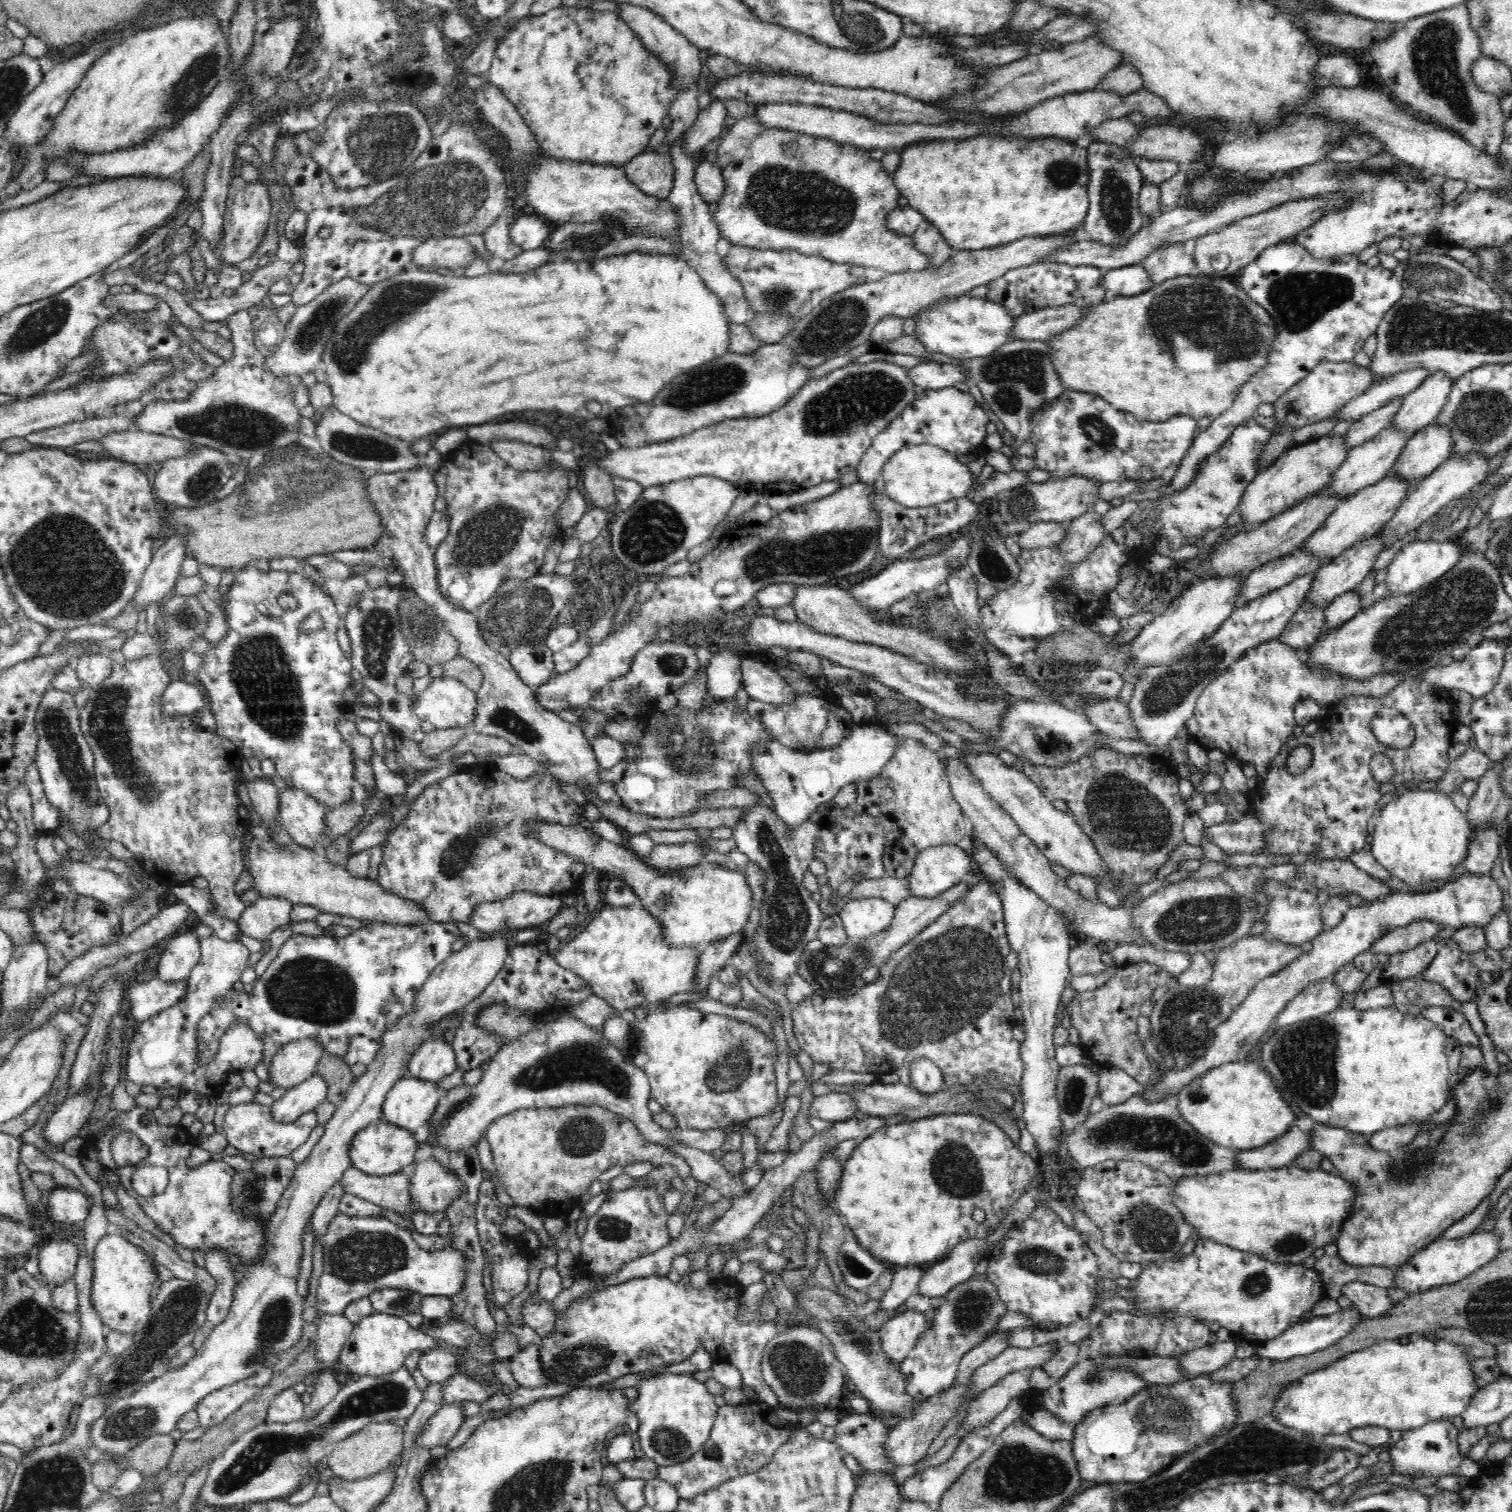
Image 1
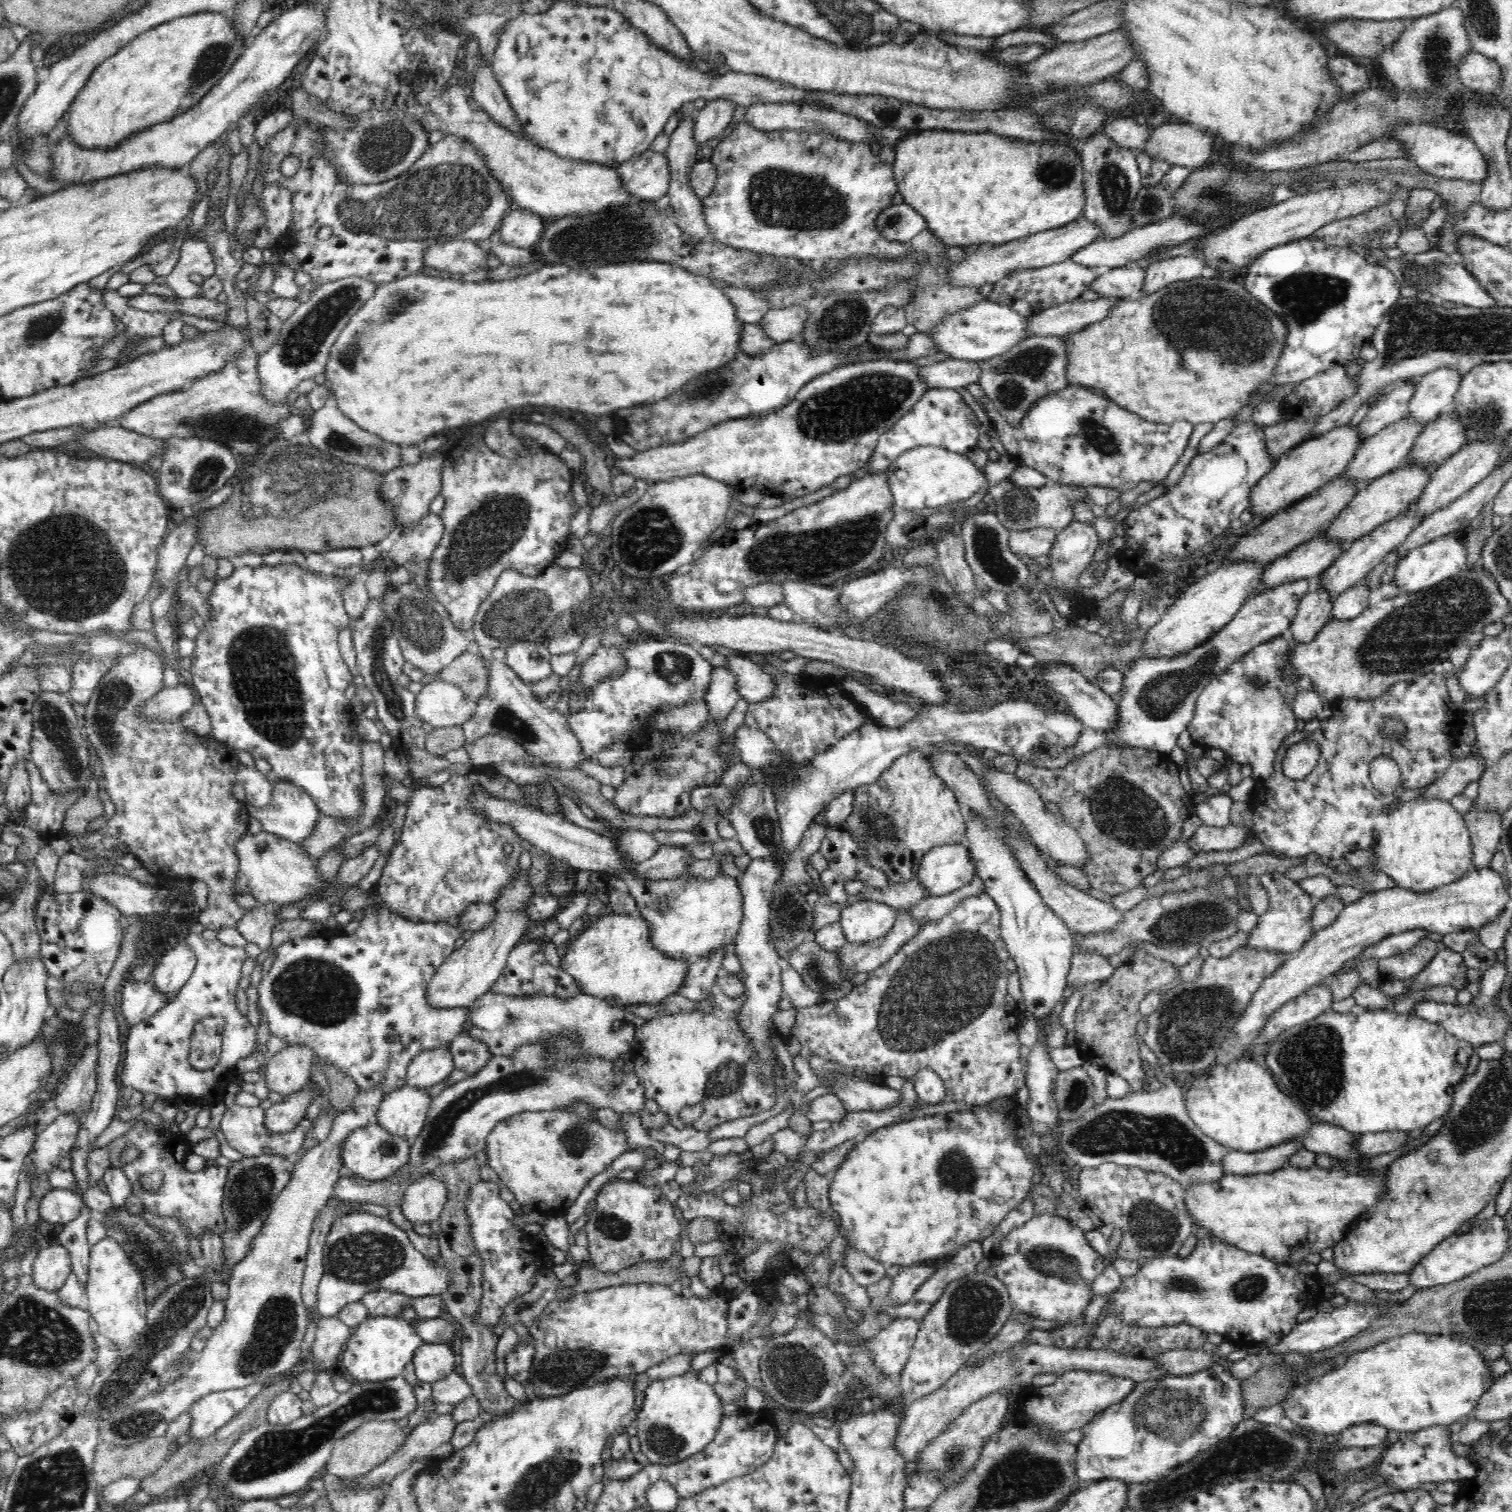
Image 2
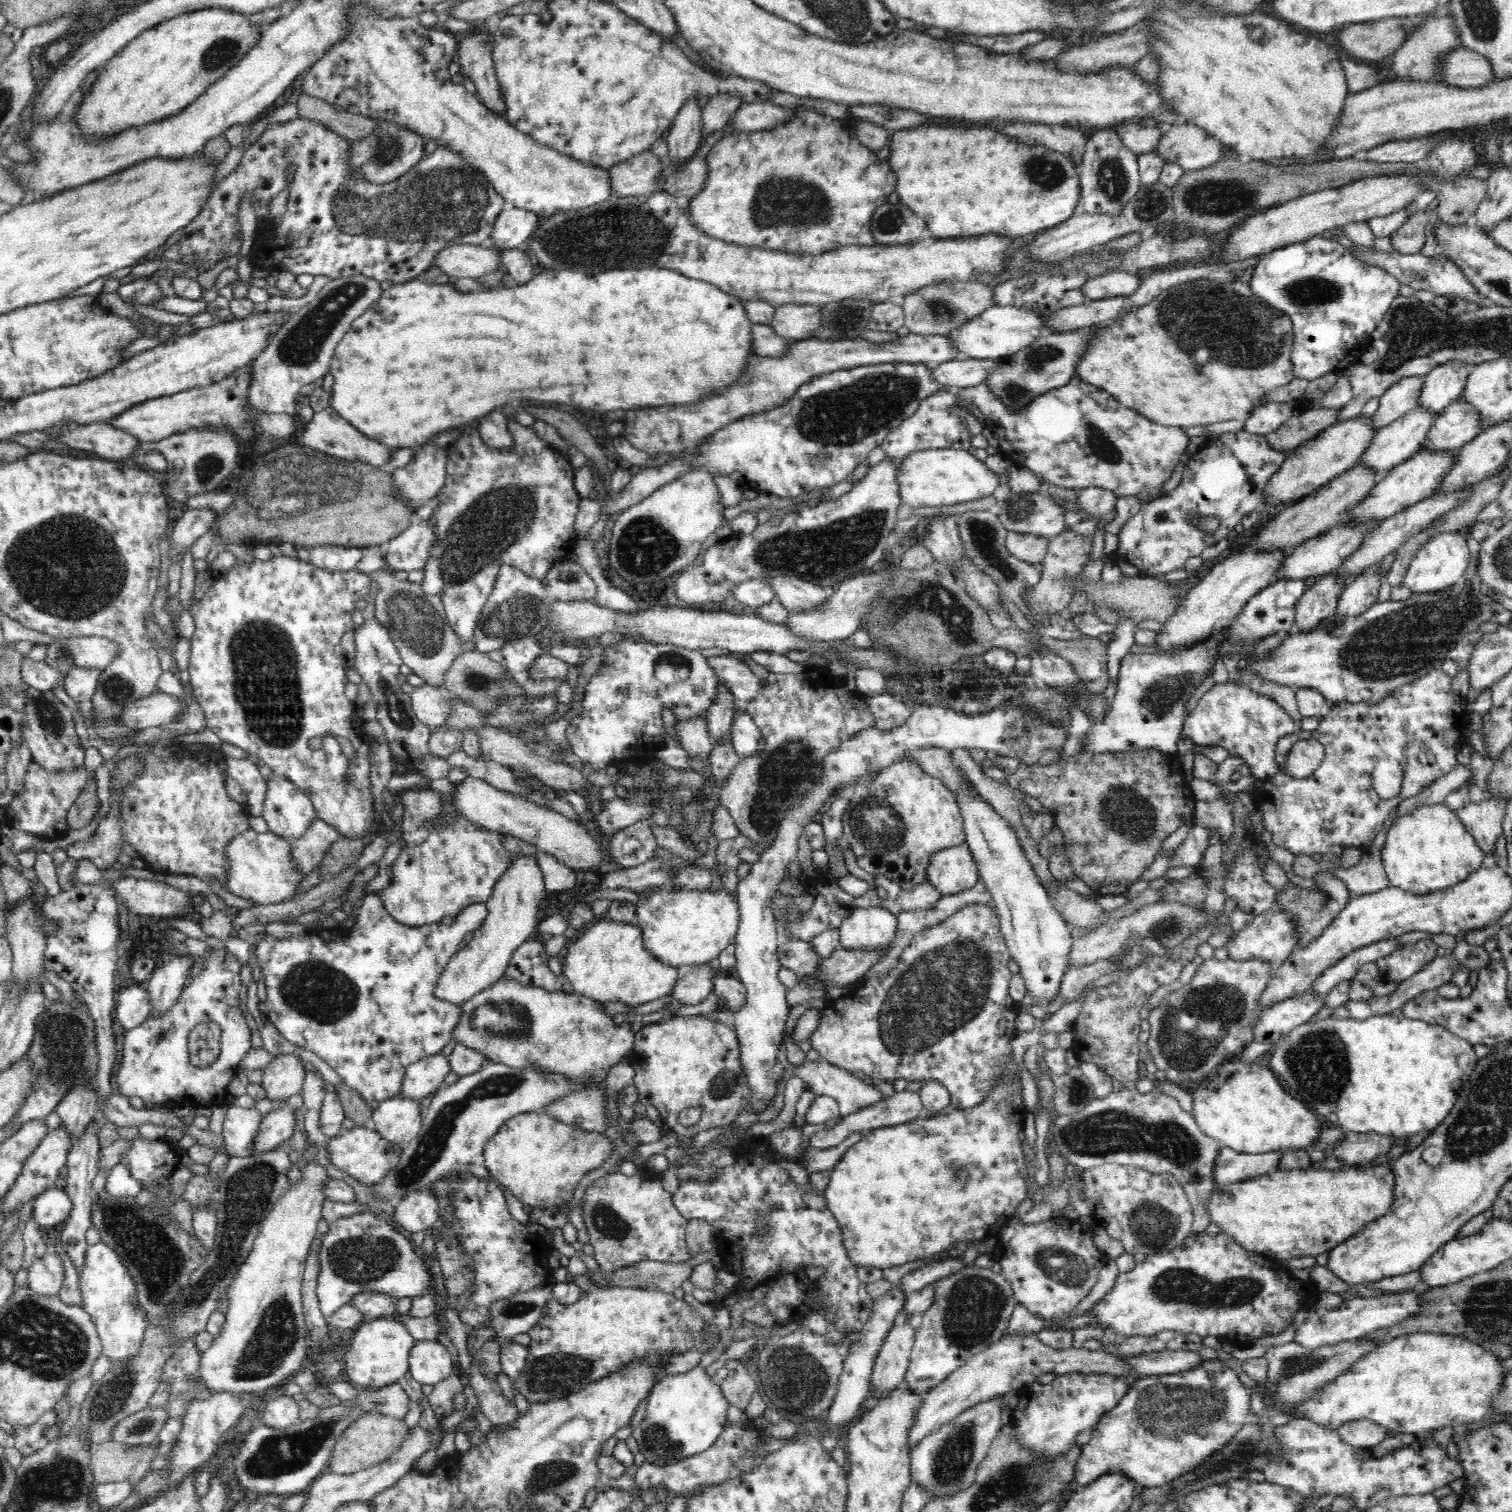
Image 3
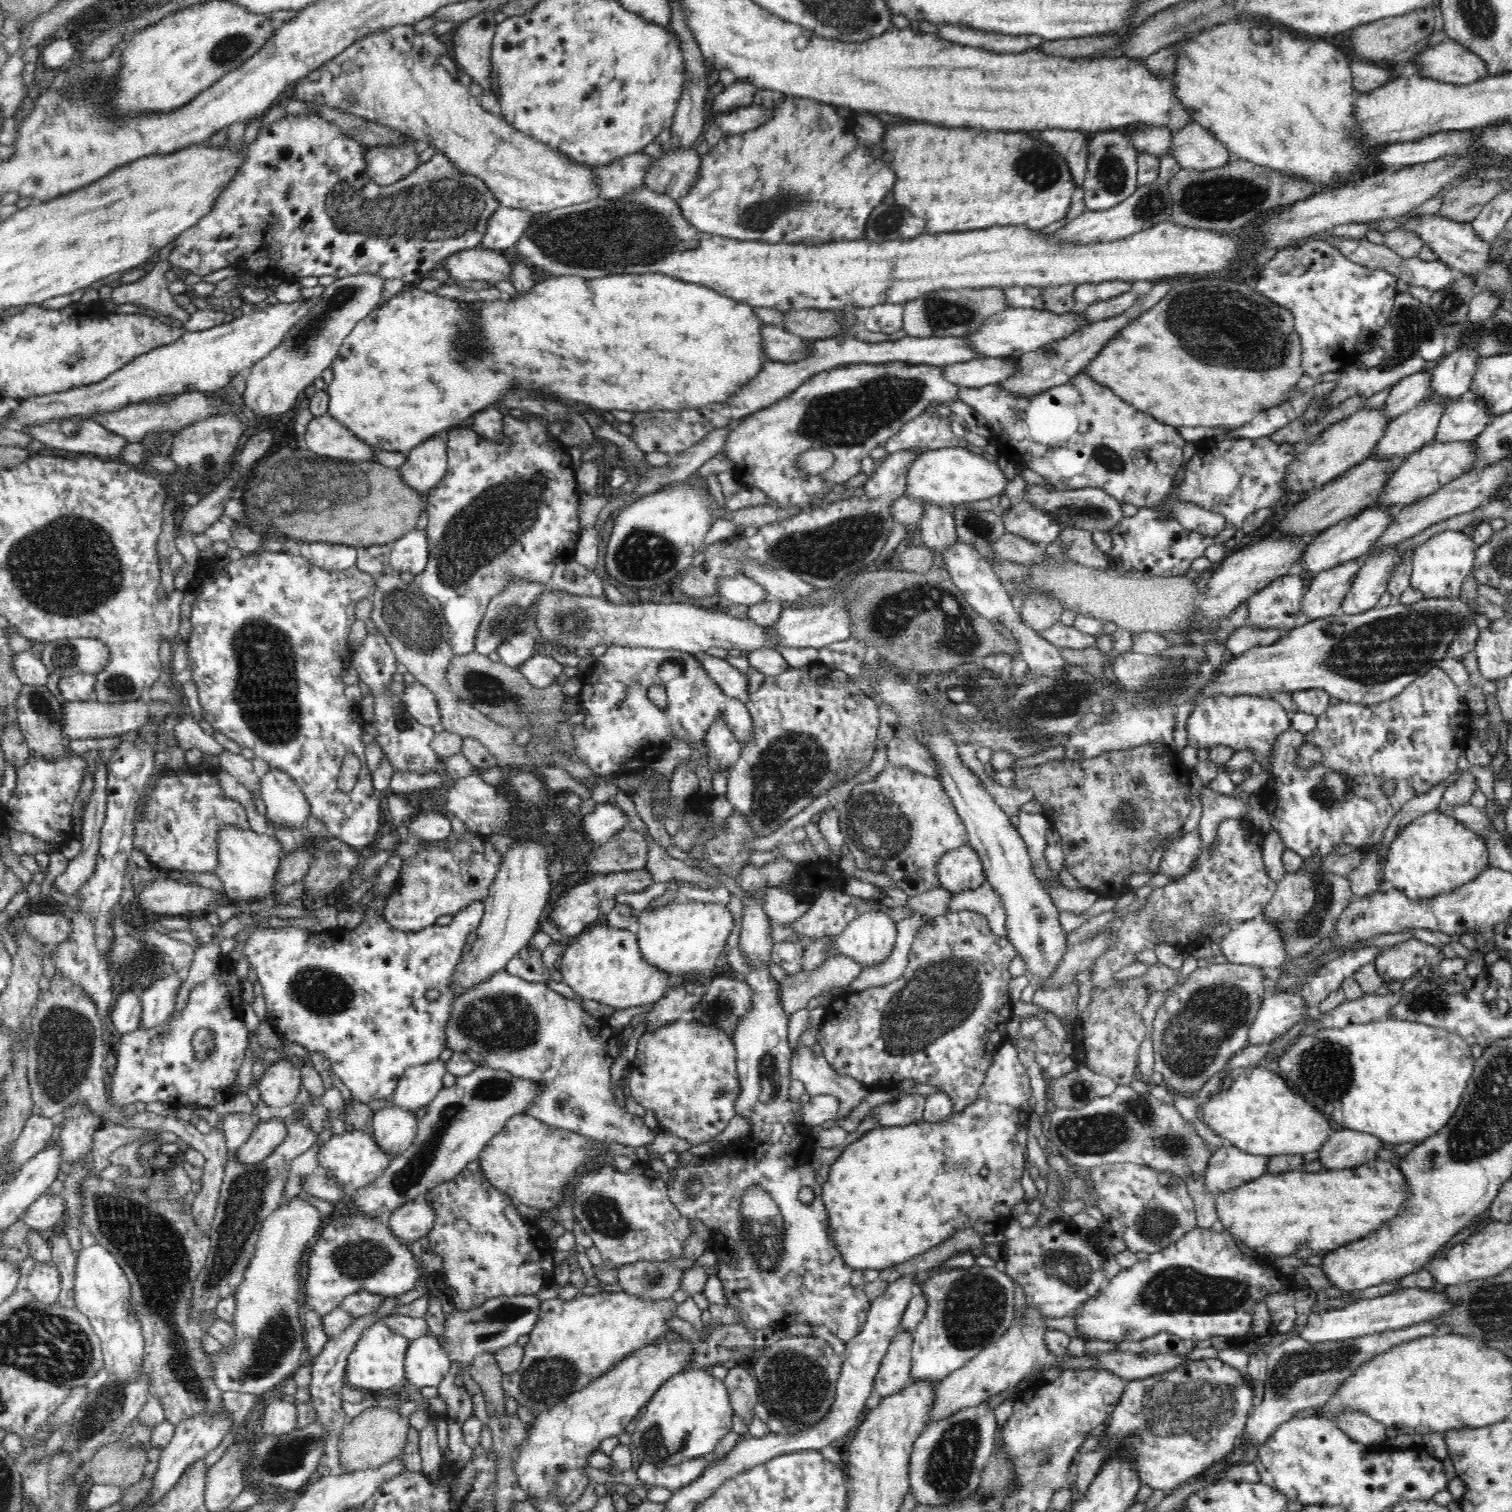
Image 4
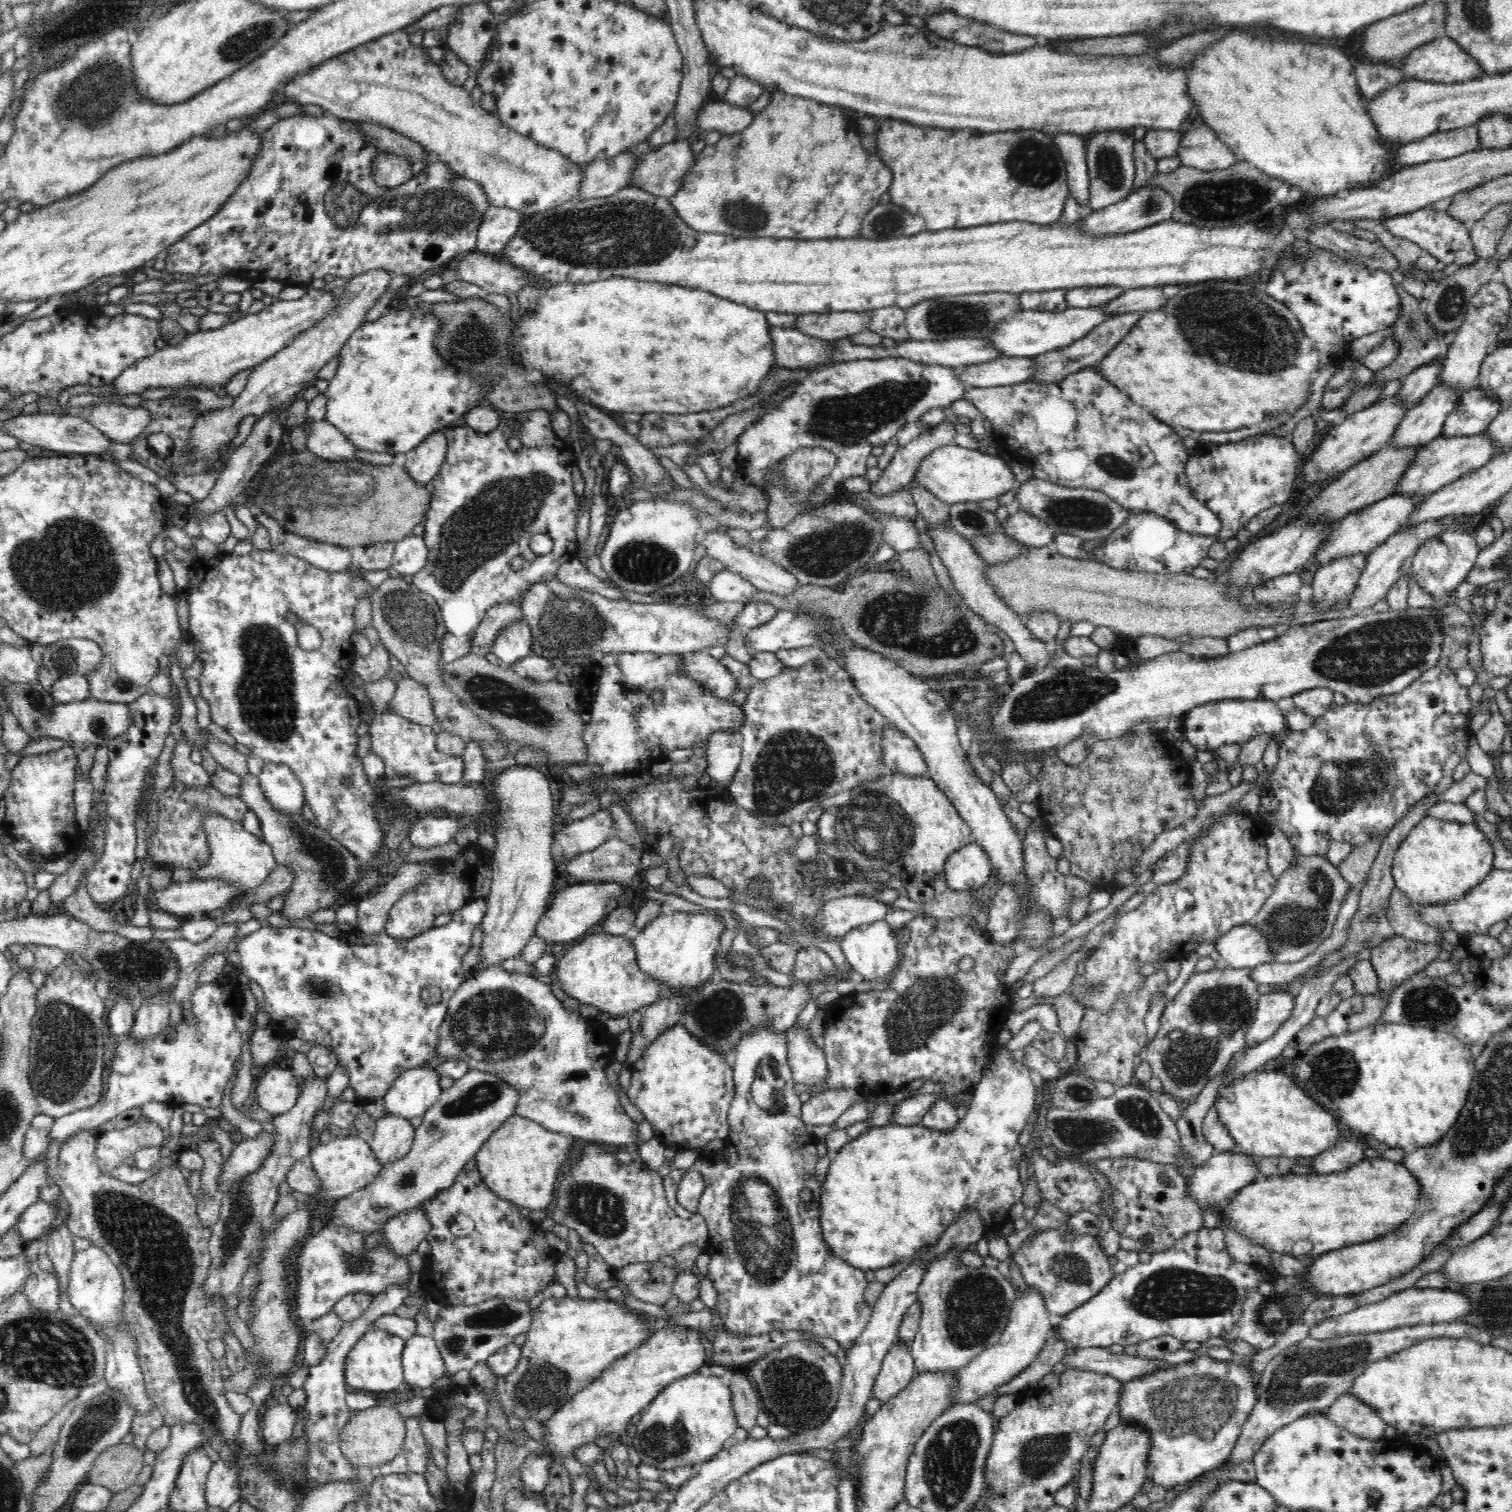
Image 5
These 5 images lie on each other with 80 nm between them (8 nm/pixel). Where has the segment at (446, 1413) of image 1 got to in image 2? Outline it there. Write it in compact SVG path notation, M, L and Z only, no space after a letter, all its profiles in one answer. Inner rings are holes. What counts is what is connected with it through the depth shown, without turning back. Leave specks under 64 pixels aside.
M433 1414L432 1418L428 1422L418 1424L416 1428L412 1428L406 1435L404 1444L392 1454L388 1460L384 1460L384 1463L378 1464L372 1471L366 1472L364 1475L356 1476L352 1479L339 1478L340 1492L361 1492L362 1489L378 1488L380 1485L386 1483L389 1484L405 1470L408 1470L412 1466L413 1462L424 1459L425 1457L431 1458L432 1450L438 1448L440 1444L450 1441L452 1434L454 1434L454 1428L456 1428L456 1421L452 1418L451 1414Z

